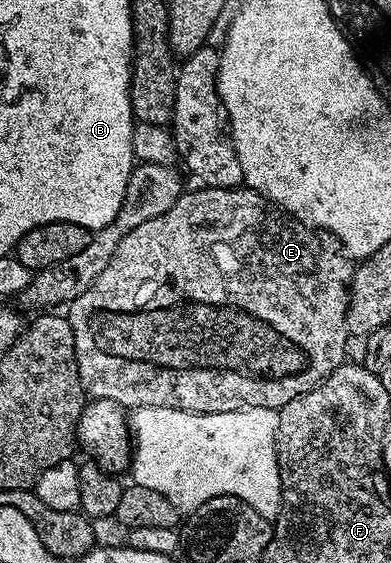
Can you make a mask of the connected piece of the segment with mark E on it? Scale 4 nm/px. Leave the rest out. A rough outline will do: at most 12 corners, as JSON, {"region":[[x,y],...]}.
{"region":[[182,191],[80,298],[86,397],[279,410],[346,363],[354,261]]}

